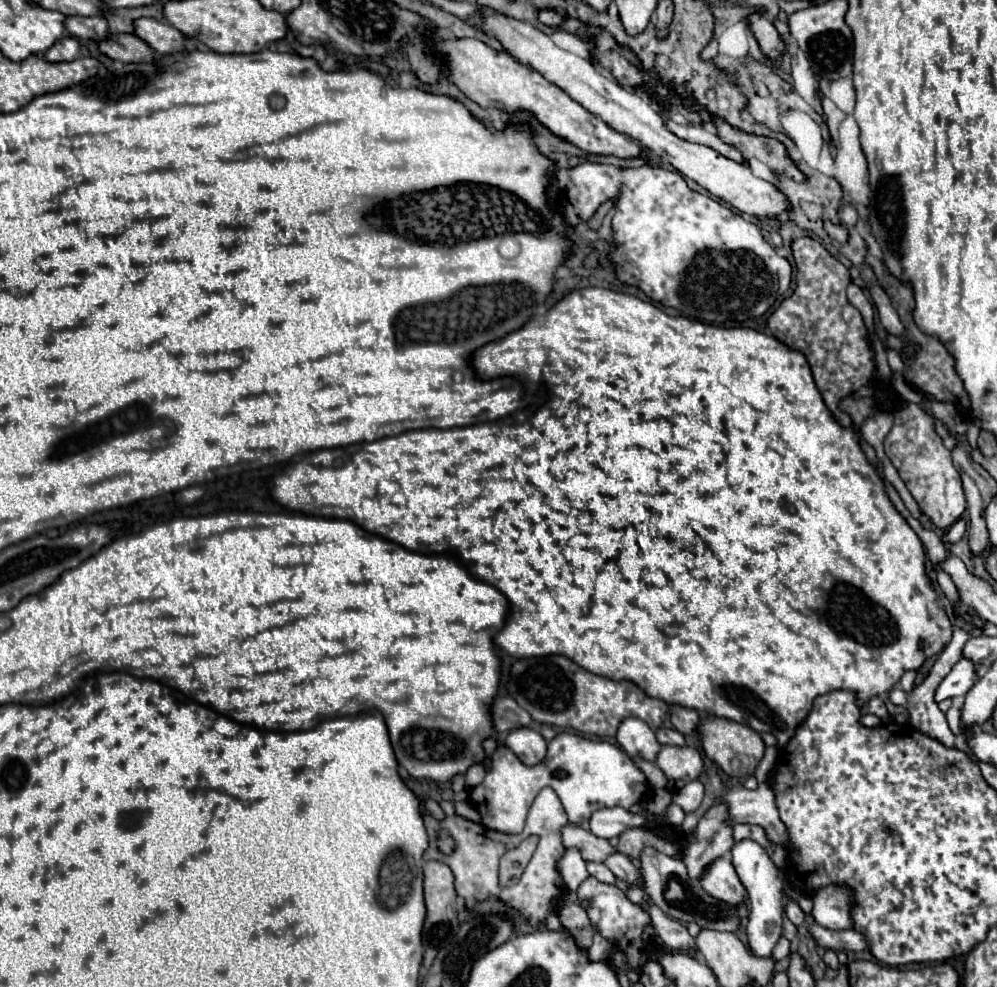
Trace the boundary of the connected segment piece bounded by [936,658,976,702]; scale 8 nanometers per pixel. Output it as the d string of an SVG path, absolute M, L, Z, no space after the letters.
M962 658L952 670L950 674L940 682L938 690L936 690L936 702L954 698L954 696L964 696L976 682L976 670L972 666L972 662L968 662L966 658Z

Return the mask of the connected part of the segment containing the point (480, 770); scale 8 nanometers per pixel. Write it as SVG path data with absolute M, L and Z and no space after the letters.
M474 764L468 768L466 772L466 790L472 790L474 786L478 786L484 780L486 774L486 766L484 764Z

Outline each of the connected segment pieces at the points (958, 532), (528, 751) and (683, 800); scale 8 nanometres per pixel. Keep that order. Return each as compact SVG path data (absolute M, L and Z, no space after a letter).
M962 518L958 519L952 526L950 526L950 528L946 530L942 541L950 543L960 541L965 535L966 527L966 522Z
M518 728L506 736L506 746L528 766L544 760L546 740L532 728Z
M692 780L672 796L672 802L678 804L684 812L694 812L700 806L702 796L704 796L702 782L700 780Z

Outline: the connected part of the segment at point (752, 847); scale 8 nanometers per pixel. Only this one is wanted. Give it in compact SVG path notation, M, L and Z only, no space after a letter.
M754 840L736 842L732 848L732 864L748 892L748 944L754 956L772 958L772 950L776 948L782 936L782 898L784 898L784 884L780 868L772 862L766 850L756 844Z

